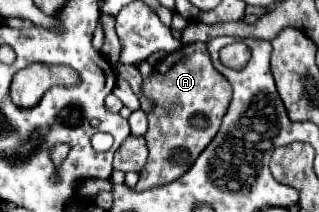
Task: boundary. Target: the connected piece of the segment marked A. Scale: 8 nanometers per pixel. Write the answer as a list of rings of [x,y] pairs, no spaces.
[[[205,43],[183,45],[179,51],[165,55],[153,75],[143,83],[143,91],[155,101],[155,109],[149,113],[149,129],[145,133],[149,159],[139,173],[137,191],[165,185],[189,171],[199,153],[219,131],[221,117],[231,101],[231,85],[211,65]]]

